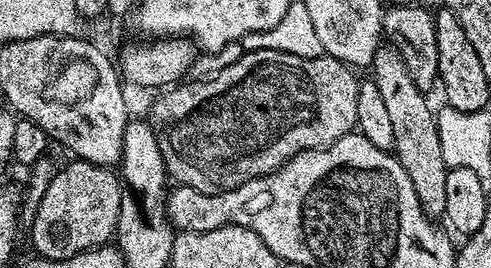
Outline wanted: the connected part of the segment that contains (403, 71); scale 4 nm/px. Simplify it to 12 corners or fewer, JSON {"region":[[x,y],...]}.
{"region":[[393,46],[374,55],[393,155],[424,214],[445,217],[435,109]]}

